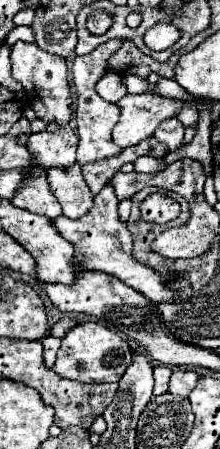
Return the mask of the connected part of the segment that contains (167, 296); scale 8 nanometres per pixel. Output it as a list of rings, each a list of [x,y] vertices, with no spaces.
[[[107,184],[97,196],[95,196],[95,204],[93,208],[77,220],[69,220],[65,216],[59,216],[55,220],[51,220],[57,228],[57,232],[75,246],[75,258],[73,264],[75,266],[83,266],[83,270],[99,270],[99,272],[107,272],[117,276],[121,282],[125,282],[127,286],[135,288],[137,292],[141,292],[143,296],[147,296],[151,302],[163,302],[163,300],[173,300],[177,298],[177,292],[165,288],[161,284],[159,274],[155,274],[151,268],[143,266],[141,262],[135,262],[131,256],[133,250],[133,242],[131,242],[131,234],[127,230],[127,226],[119,220],[117,214],[117,198],[111,190],[111,184]]]

